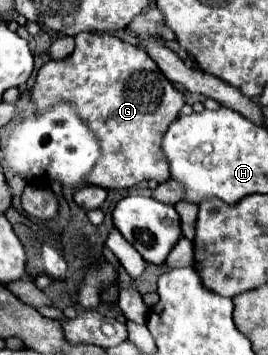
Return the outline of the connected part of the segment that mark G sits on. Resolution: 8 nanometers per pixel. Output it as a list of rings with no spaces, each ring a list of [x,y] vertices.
[[[82,32],[76,36],[76,48],[68,58],[50,60],[38,70],[30,98],[38,110],[48,110],[54,102],[70,102],[90,130],[98,134],[102,158],[86,176],[88,184],[118,190],[142,180],[164,182],[170,178],[162,154],[162,136],[178,118],[186,98],[158,72],[156,62],[142,48],[110,34]]]

